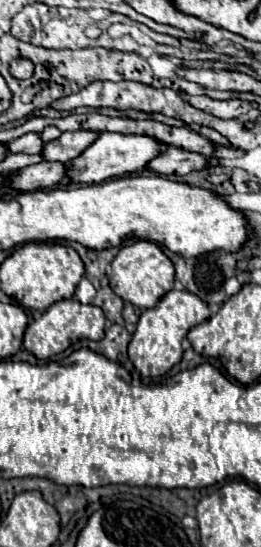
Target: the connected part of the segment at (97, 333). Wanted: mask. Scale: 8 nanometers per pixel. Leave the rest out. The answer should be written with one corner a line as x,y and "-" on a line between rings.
60,300
54,302
38,320
34,320
24,334
24,348
28,352
32,352
36,358
46,360
50,356
62,354
70,344
74,344
76,340
102,340
104,338
104,312
98,306
92,304
80,304
76,300

